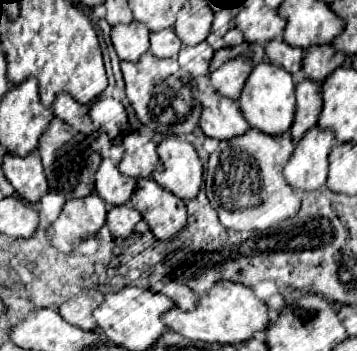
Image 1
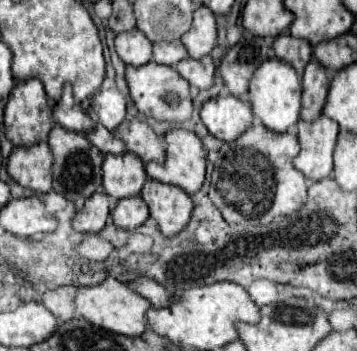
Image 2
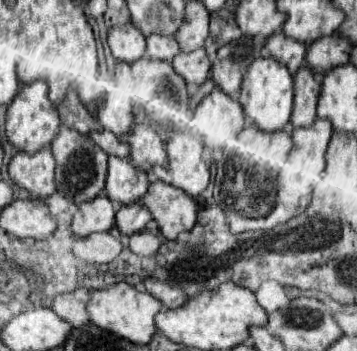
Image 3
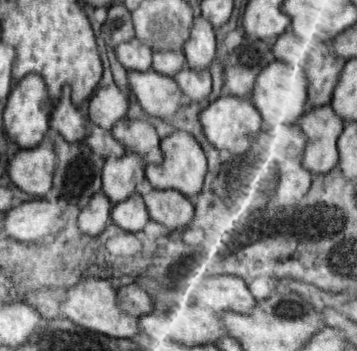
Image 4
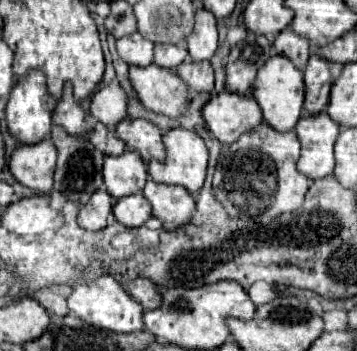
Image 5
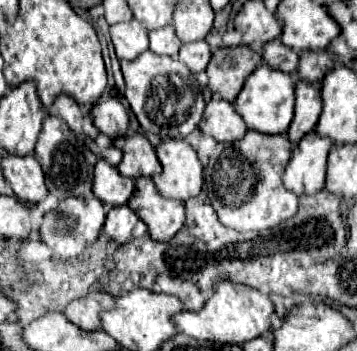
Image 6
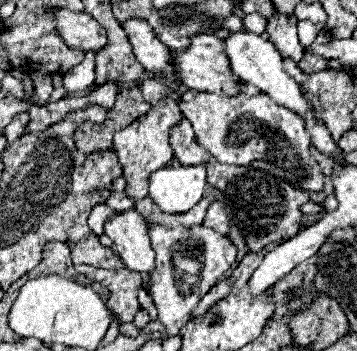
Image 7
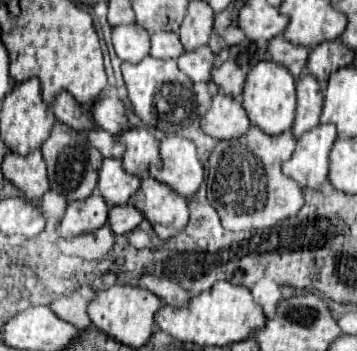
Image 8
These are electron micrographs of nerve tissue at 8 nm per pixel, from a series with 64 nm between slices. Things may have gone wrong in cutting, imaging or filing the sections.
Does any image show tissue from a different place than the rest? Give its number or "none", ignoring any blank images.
7

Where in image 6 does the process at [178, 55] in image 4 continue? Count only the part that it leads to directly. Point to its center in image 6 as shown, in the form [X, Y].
[164, 42]

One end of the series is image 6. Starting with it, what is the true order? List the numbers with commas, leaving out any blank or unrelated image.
6, 1, 8, 3, 2, 5, 4

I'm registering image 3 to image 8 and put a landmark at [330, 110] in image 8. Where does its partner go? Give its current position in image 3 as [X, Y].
[325, 108]

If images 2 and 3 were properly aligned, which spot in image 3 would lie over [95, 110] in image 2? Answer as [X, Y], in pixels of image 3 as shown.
[100, 112]

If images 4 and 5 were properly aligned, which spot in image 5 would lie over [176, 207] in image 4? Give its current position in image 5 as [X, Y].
[179, 202]

